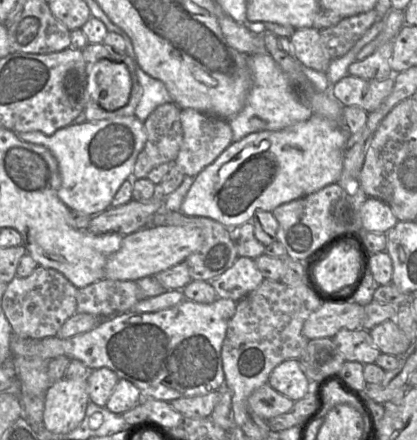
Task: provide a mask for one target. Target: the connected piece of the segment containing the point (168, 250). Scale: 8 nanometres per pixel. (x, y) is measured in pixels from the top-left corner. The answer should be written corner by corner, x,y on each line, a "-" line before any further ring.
147,226
123,237
121,248
112,254
105,266
105,278
119,281
137,281
167,270
198,251
203,244
199,229
183,226

